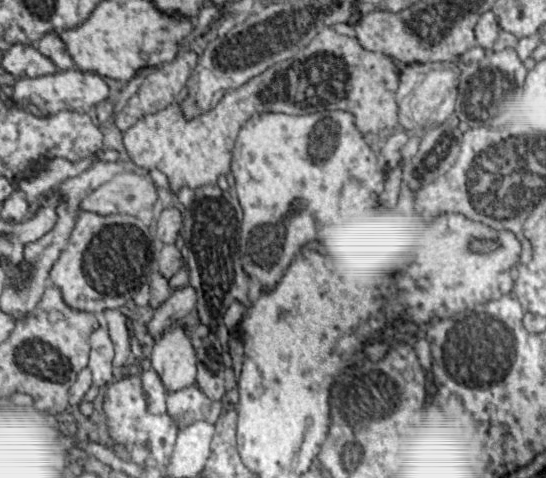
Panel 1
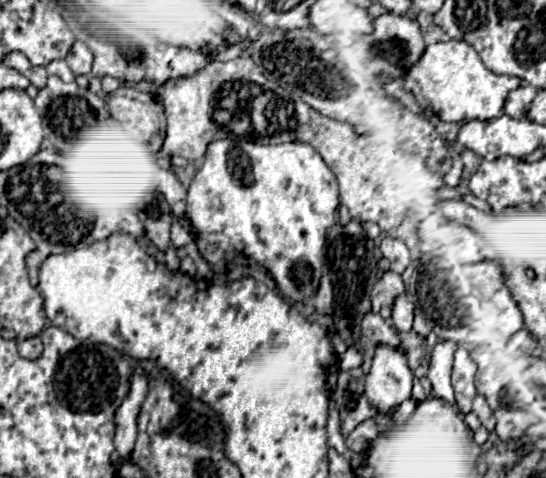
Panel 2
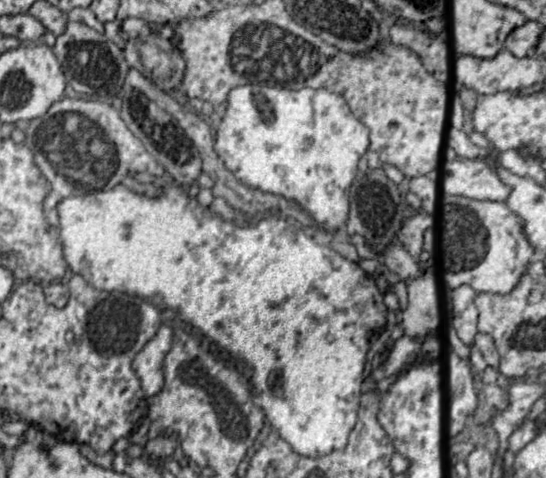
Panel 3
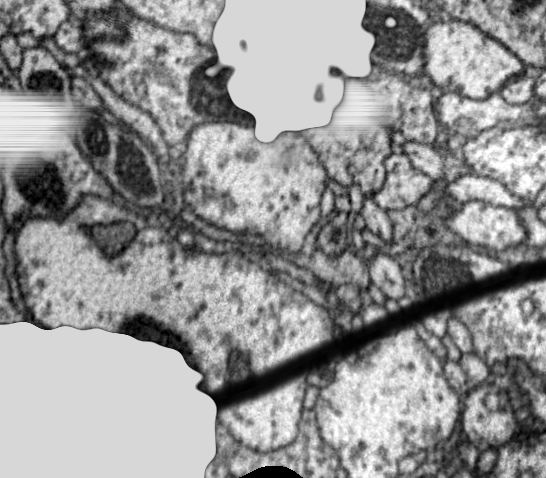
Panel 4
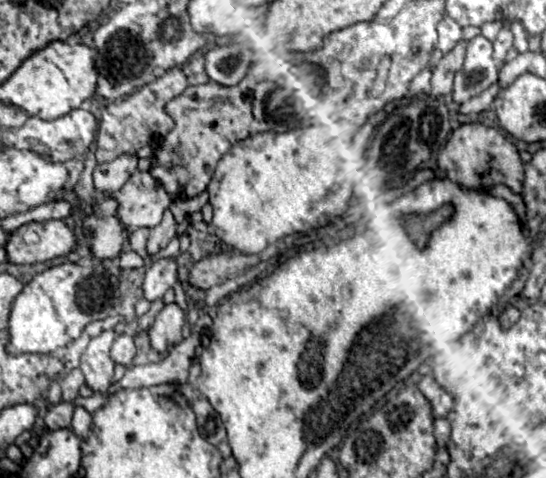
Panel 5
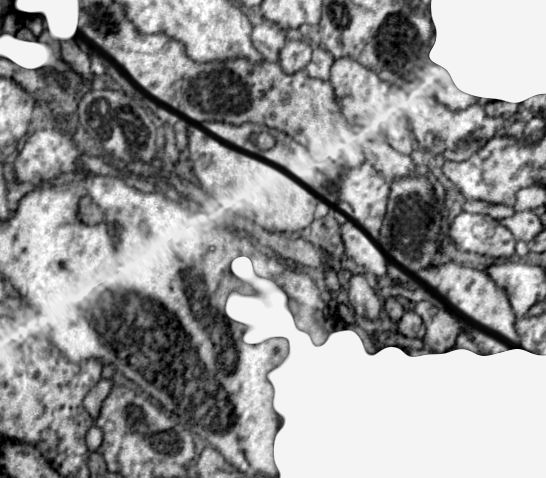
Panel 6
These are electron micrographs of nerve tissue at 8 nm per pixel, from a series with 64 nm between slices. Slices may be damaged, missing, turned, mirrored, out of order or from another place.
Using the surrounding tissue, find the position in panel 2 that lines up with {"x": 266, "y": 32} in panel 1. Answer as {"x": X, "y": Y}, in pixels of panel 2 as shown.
{"x": 299, "y": 62}

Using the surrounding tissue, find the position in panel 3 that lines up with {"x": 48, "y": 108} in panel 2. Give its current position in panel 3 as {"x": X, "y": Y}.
{"x": 71, "y": 55}

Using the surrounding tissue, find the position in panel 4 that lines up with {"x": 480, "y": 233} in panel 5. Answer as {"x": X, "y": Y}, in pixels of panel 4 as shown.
{"x": 51, "y": 252}

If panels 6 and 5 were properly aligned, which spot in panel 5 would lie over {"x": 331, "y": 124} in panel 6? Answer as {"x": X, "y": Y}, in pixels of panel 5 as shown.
{"x": 190, "y": 133}

